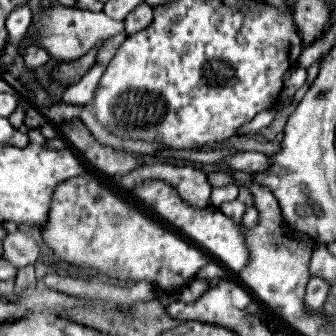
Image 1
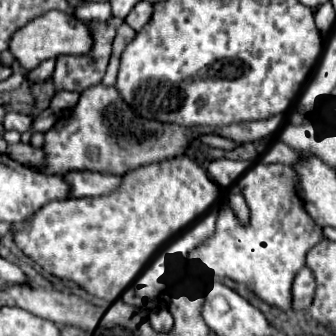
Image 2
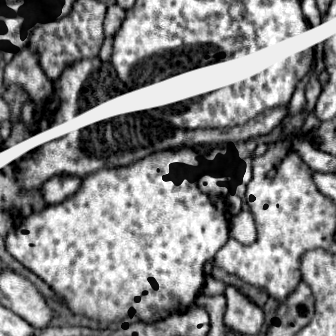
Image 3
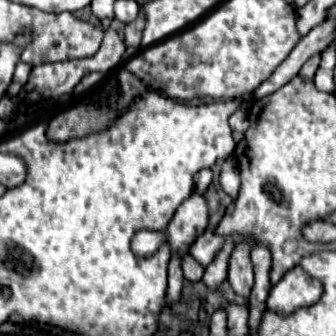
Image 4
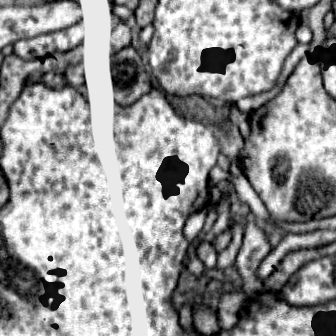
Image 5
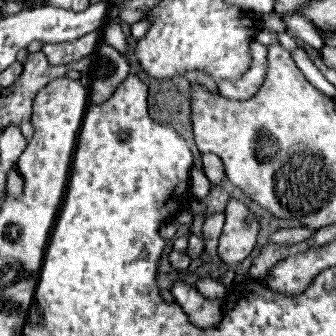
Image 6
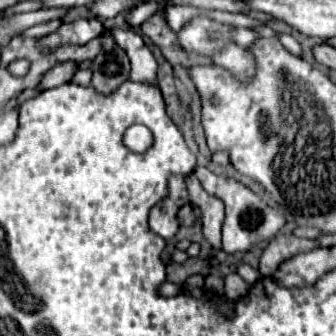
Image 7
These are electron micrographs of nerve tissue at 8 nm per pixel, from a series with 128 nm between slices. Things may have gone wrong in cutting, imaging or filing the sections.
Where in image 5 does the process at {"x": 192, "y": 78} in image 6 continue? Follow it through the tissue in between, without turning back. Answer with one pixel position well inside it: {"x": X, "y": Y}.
{"x": 242, "y": 120}

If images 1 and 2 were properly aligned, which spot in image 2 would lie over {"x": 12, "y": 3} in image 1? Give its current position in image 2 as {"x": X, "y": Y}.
{"x": 25, "y": 1}

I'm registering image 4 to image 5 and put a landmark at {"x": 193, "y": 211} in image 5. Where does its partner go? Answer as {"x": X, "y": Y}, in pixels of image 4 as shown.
{"x": 179, "y": 201}

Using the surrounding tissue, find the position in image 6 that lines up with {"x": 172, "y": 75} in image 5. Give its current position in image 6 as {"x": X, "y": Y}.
{"x": 153, "y": 73}

